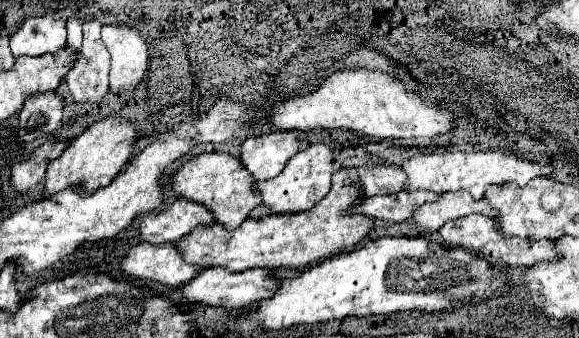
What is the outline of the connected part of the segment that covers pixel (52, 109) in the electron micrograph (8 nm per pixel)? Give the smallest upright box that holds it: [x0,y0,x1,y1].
[19,93,63,125]

